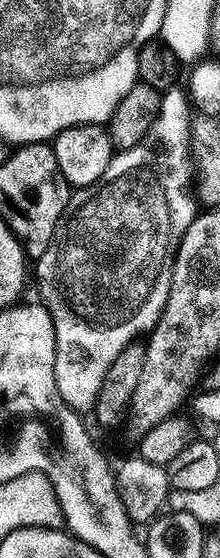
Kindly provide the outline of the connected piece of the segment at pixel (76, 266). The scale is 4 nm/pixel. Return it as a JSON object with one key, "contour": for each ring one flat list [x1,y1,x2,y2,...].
{"contour":[[169,88,162,93,161,107,157,113,157,119,151,124,151,128,143,136,135,148,123,150,114,153,113,159,109,161,109,167,105,175,99,182,93,186,83,186,74,189,69,195,69,203,59,220,59,224,53,233,53,239,49,241,47,252,36,259,37,266,37,286,41,289,40,301,43,303,45,310,51,316,55,324,55,384,59,388,59,396,63,396,65,403,78,412,92,411,95,400,99,396,99,388,103,388,103,376,107,376,107,368,115,364,115,356,123,352,128,346,134,345,135,340,140,336,148,335,149,331,159,320,163,308,167,304,167,296,171,288,171,272,173,271,173,261,177,255,179,244,187,232,187,228,192,224,194,218,199,213,199,202,196,197,189,195,189,189,193,190,195,186,195,162,191,149,191,99,184,89]]}

